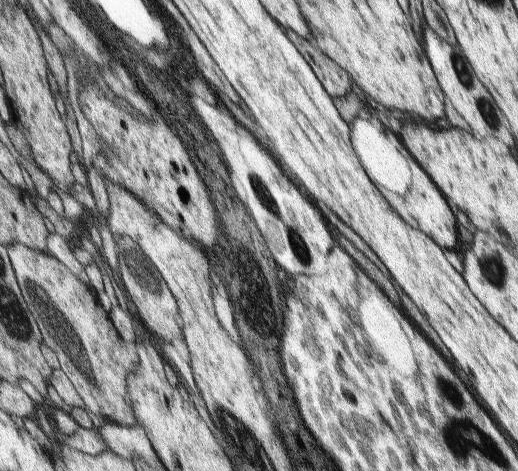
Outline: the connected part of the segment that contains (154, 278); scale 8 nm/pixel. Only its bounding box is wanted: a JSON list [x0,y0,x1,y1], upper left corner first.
[118,235,182,341]

